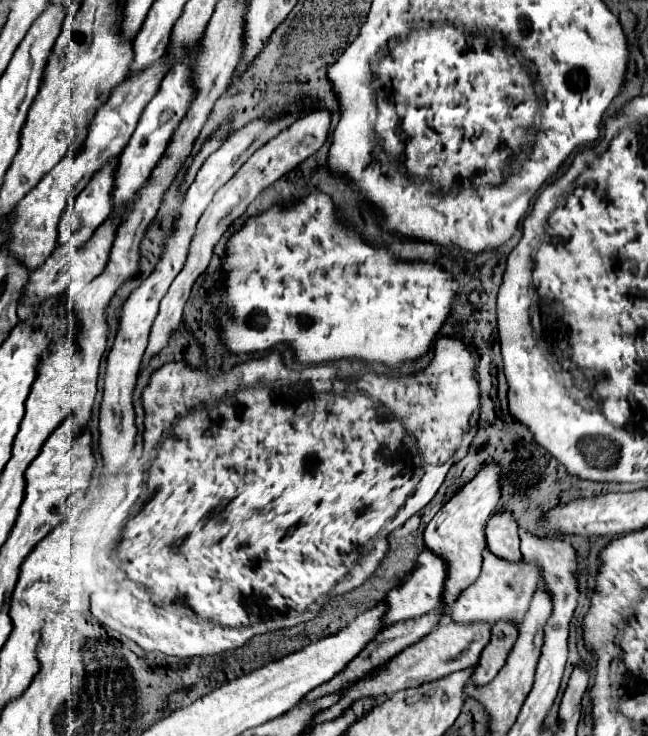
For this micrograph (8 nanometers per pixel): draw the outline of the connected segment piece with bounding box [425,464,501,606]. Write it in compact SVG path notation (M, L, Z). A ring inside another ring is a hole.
M485 464L473 480L469 480L465 486L461 486L443 506L441 510L433 516L433 520L425 528L425 546L433 552L439 552L449 564L449 578L445 584L445 594L443 594L443 604L453 606L459 592L473 584L473 578L479 576L481 572L481 552L487 546L485 544L485 524L493 510L499 504L501 498L501 466L499 464Z

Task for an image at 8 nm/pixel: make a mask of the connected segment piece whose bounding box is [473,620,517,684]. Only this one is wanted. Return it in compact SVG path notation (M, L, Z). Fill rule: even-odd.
M499 620L493 626L493 636L487 648L483 650L477 670L473 674L475 684L485 684L497 676L501 666L505 664L513 644L517 640L517 624L513 620Z

